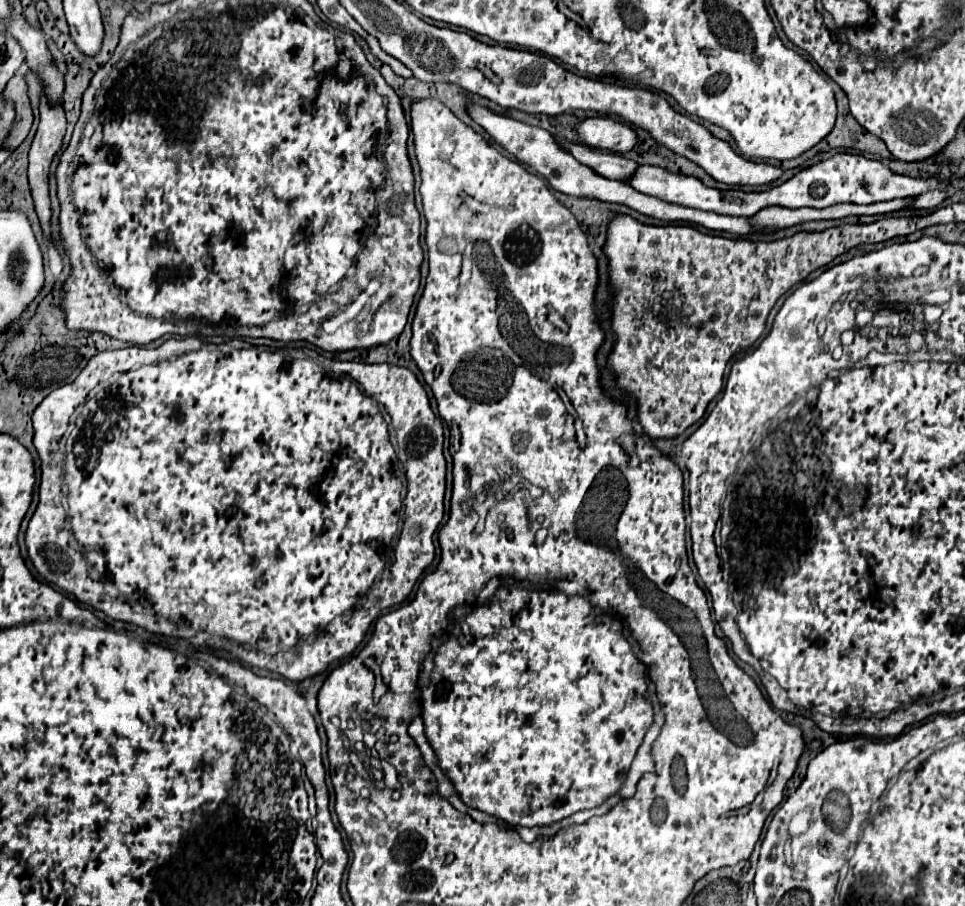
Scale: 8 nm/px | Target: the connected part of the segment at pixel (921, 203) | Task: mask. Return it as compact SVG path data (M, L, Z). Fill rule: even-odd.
M930 190L930 192L920 194L912 206L914 208L934 208L934 206L942 204L946 198L948 198L946 192L942 192L942 190Z

